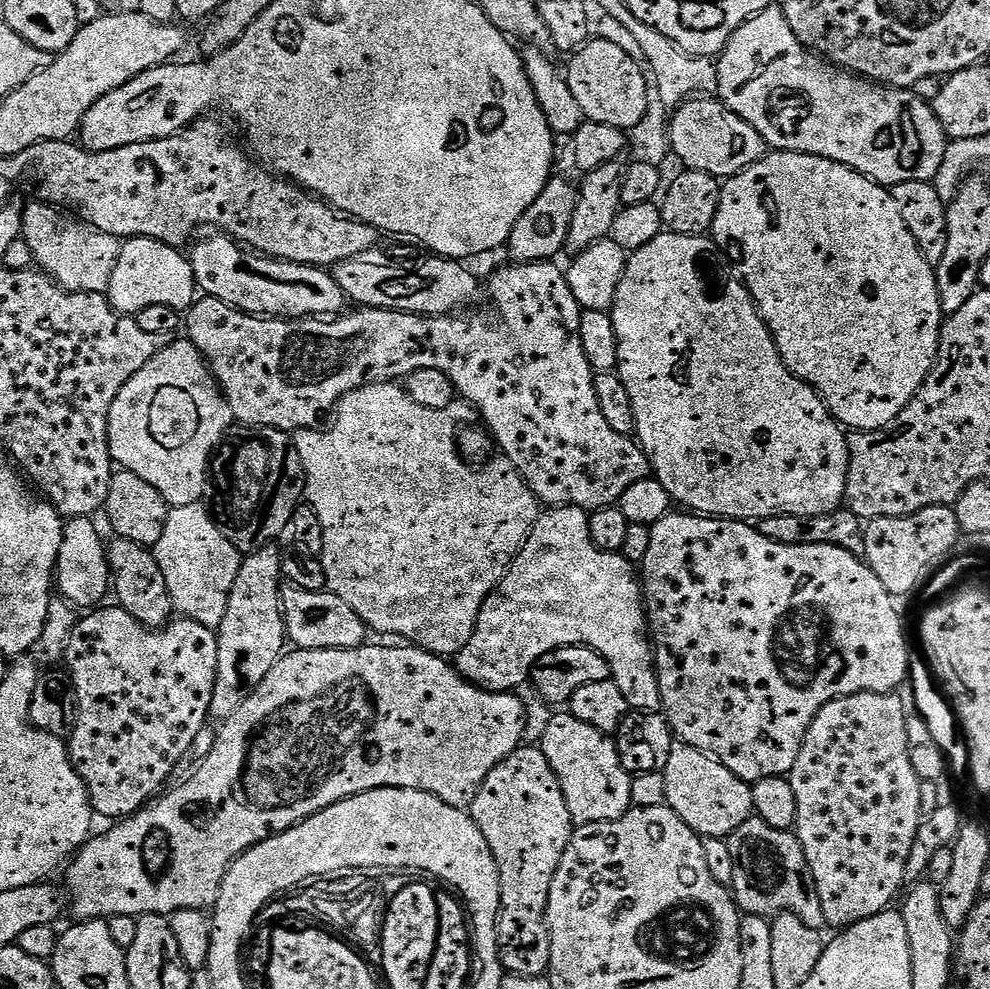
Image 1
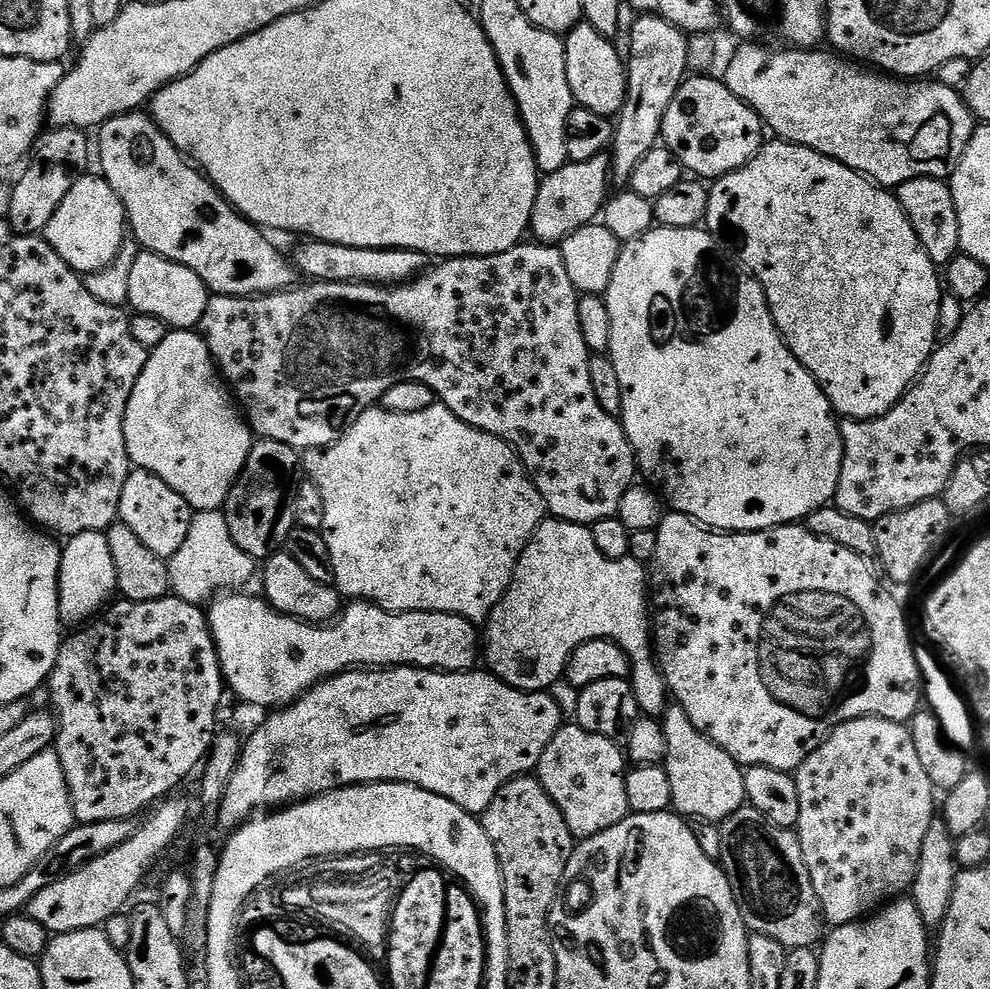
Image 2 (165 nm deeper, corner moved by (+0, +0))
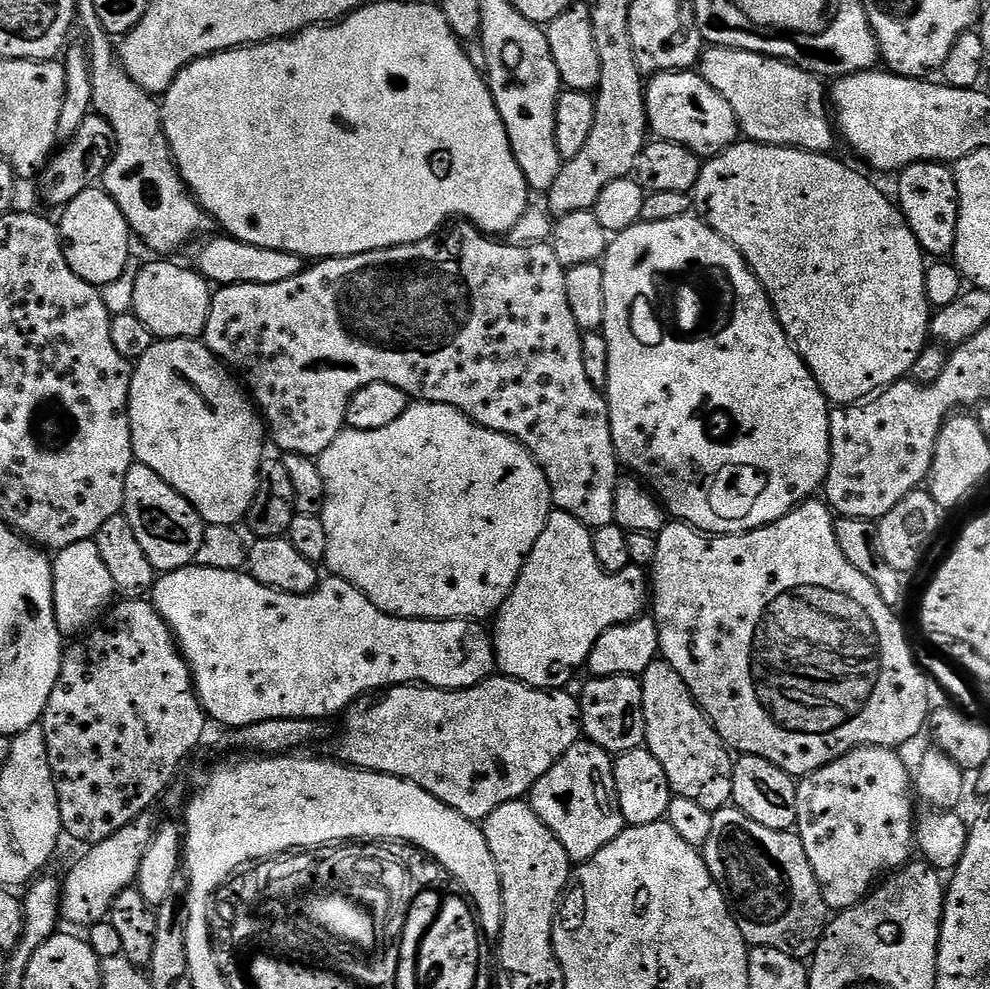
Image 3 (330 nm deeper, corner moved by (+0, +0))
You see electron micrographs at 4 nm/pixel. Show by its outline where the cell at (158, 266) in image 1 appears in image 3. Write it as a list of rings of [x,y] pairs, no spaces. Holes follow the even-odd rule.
[[[156,258],[153,264],[145,263],[134,282],[134,306],[132,311],[146,326],[150,326],[153,337],[161,340],[194,340],[203,337],[204,327],[210,314],[213,289],[199,272],[191,267],[183,268],[180,264],[171,264],[171,259]]]

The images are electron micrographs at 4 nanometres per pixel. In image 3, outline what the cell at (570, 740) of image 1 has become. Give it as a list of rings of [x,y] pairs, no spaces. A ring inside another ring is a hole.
[[[578,742],[538,778],[530,793],[534,814],[550,826],[550,830],[562,842],[569,860],[583,862],[594,858],[602,846],[614,842],[626,825],[618,806],[618,794],[614,786],[613,757],[606,750],[591,742]]]

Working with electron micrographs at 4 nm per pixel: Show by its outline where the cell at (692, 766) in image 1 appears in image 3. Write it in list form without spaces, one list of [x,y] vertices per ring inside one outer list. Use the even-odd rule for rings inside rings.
[[[658,658],[646,666],[638,679],[642,686],[642,714],[646,718],[644,742],[648,752],[658,758],[662,770],[666,770],[666,778],[670,778],[673,793],[682,798],[690,798],[690,802],[698,802],[702,810],[710,813],[729,807],[732,799],[733,753],[709,722],[708,715],[697,706],[694,694],[690,694],[686,682],[682,682],[682,674],[678,674],[678,670],[674,670],[674,666],[670,666],[664,659]]]

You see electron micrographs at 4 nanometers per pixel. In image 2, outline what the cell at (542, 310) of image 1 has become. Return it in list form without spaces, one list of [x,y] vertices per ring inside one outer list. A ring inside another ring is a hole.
[[[521,242],[515,248],[493,256],[444,258],[437,263],[440,264],[437,268],[429,267],[411,282],[395,286],[308,282],[305,283],[305,288],[293,286],[282,292],[269,292],[266,296],[213,295],[202,314],[198,331],[208,343],[212,359],[216,361],[217,369],[227,387],[234,393],[235,403],[242,409],[248,427],[257,437],[282,442],[297,450],[328,448],[340,439],[344,429],[353,420],[357,420],[367,408],[373,407],[382,398],[382,394],[390,390],[390,386],[403,380],[422,382],[430,386],[437,401],[445,404],[459,420],[505,440],[514,449],[524,463],[532,485],[538,490],[538,494],[542,494],[545,509],[555,519],[591,526],[617,515],[622,496],[638,476],[636,455],[624,432],[623,423],[617,417],[606,414],[606,410],[598,406],[598,398],[594,398],[594,386],[590,383],[592,356],[586,346],[586,338],[582,338],[582,326],[578,322],[580,296],[574,282],[570,282],[570,274],[566,274],[559,247],[539,242],[528,243]]]

